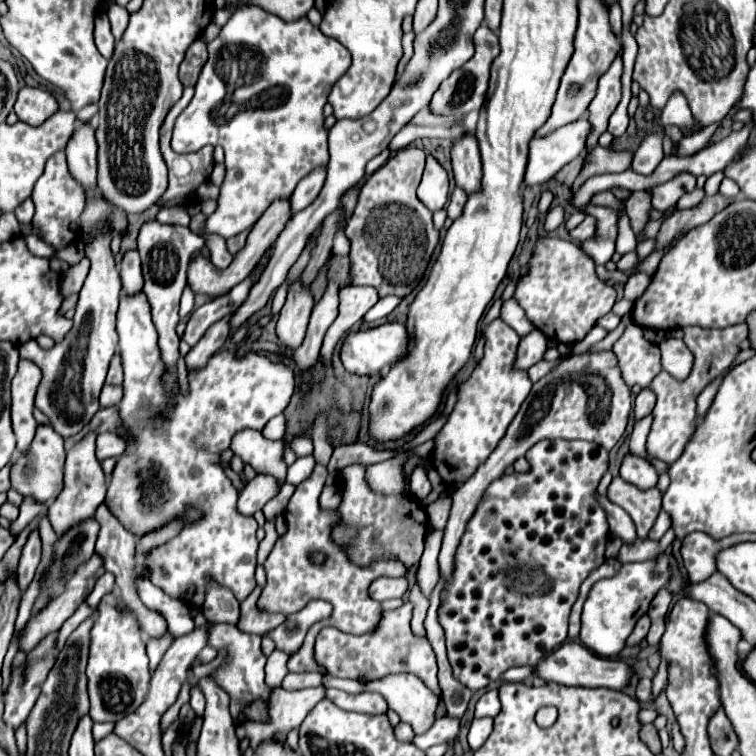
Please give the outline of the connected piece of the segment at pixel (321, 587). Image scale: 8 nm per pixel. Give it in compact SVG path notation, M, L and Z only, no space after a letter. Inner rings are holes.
M316 463L312 475L296 487L296 493L292 495L292 499L286 507L286 513L284 513L288 531L276 541L274 549L270 551L268 559L264 561L266 587L262 589L262 595L258 599L258 607L262 607L264 611L290 615L290 613L298 613L300 609L304 609L312 599L324 599L332 605L332 615L328 619L314 623L308 629L308 635L306 635L302 647L290 655L288 669L292 673L298 673L298 671L322 673L324 671L314 661L314 641L322 627L336 627L336 629L340 629L344 633L352 633L352 635L360 635L360 633L376 629L376 625L382 617L382 611L380 611L380 603L372 601L368 597L368 585L378 577L400 577L406 573L406 567L396 557L374 559L370 565L360 567L350 561L348 553L338 543L332 541L332 527L334 527L334 523L340 523L340 513L336 509L324 511L320 507L318 499L320 499L322 487L326 483L326 477L328 477L326 467ZM314 551L326 553L326 561L322 565L314 565L308 559L308 553L314 553Z

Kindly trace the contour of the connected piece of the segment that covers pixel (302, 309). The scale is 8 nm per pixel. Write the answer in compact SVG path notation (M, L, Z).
M298 279L288 291L288 299L276 323L276 335L286 347L298 349L298 345L302 345L312 307L314 307L314 301L312 301L310 289L304 289Z

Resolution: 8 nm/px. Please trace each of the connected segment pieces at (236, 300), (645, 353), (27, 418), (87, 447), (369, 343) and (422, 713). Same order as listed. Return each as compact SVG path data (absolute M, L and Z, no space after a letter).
M244 279L242 283L238 283L230 293L226 293L224 297L218 297L214 301L208 301L206 305L194 309L190 313L190 319L186 323L186 331L182 335L182 339L188 345L196 345L196 341L200 341L200 337L206 333L206 329L216 323L218 319L222 319L224 315L228 315L232 309L238 309L238 305L242 305L242 301L246 299L246 293L250 291L252 279Z
M634 323L612 345L612 351L618 357L622 379L630 389L634 385L648 387L650 381L662 371L658 345L646 341L643 329Z
M20 361L18 373L12 379L12 429L16 435L18 449L26 449L36 431L36 419L32 417L34 409L34 393L38 387L42 373L32 361Z
M90 431L66 455L64 489L58 495L58 499L54 503L50 503L50 507L48 507L50 525L58 537L62 537L62 533L66 533L66 529L70 529L70 525L78 525L78 521L90 519L106 497L106 475L100 467L100 461L94 455L94 449L96 449L96 433Z
M384 323L366 331L348 333L340 361L346 371L368 375L368 371L382 371L394 365L406 353L408 333L402 323Z
M398 673L398 675L388 675L380 681L372 681L366 685L361 685L358 681L349 679L340 679L332 677L331 675L323 676L323 685L326 688L336 688L348 693L357 694L361 692L378 692L386 701L388 701L388 707L392 711L396 711L400 715L400 719L408 725L412 725L414 733L424 733L432 727L432 723L436 721L434 719L434 709L438 705L438 697L412 673Z

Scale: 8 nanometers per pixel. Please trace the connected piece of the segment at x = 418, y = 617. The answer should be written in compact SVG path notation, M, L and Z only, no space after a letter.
M418 581L408 589L408 599L414 605L414 613L412 613L412 629L416 635L426 635L424 631L424 619L426 619L426 611L428 611L429 601L422 595Z

